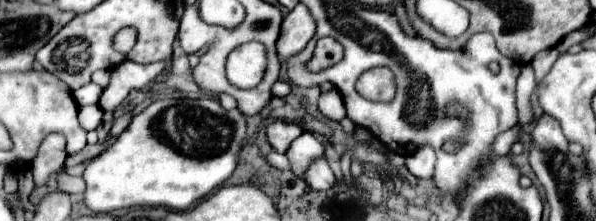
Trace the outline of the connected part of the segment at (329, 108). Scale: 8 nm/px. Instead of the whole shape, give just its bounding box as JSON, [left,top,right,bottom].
[319,90,345,120]

